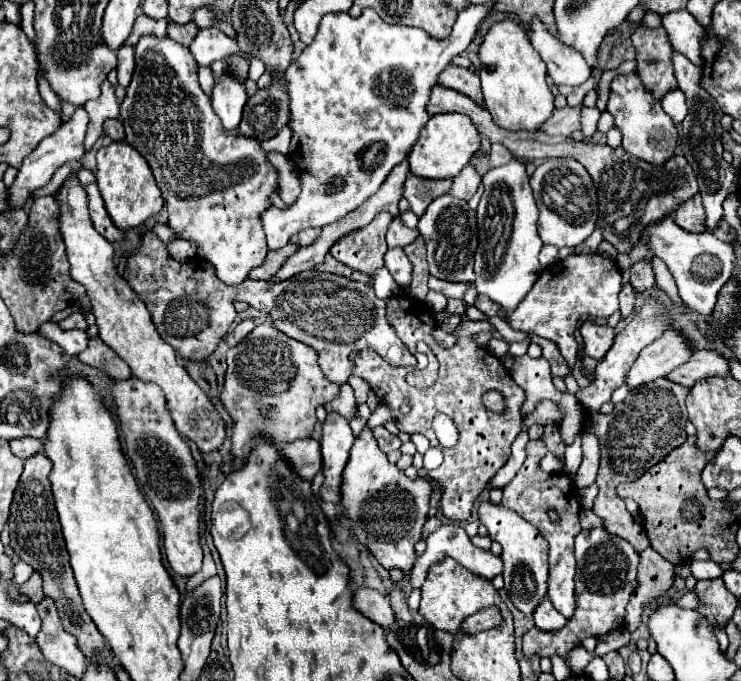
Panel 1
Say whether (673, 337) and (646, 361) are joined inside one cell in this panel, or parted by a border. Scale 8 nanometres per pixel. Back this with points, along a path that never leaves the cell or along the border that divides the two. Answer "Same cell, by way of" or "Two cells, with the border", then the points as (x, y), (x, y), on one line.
Same cell, by way of (661, 357)

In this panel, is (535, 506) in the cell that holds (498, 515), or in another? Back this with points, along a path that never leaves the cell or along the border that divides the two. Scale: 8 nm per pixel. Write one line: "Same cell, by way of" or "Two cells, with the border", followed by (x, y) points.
Two cells, with the border (501, 505), (514, 510), (523, 520), (538, 528), (547, 539), (550, 548), (548, 557), (548, 585)

